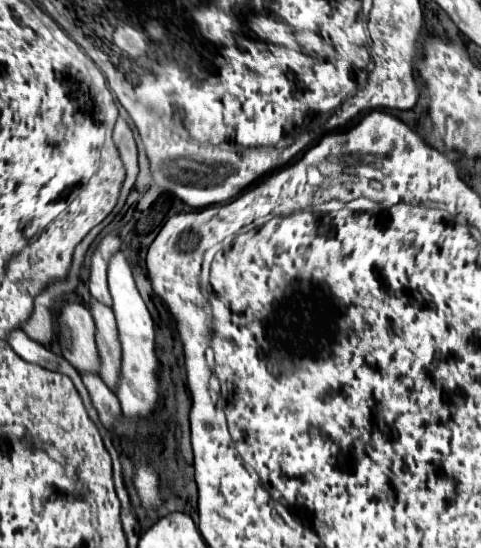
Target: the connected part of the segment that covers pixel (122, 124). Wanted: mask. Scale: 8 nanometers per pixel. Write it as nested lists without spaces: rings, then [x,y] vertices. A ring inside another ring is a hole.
[[[119,117],[117,123],[115,123],[113,141],[115,141],[115,147],[119,149],[121,161],[123,161],[125,171],[127,171],[127,177],[125,177],[125,183],[123,183],[123,193],[121,193],[121,197],[125,199],[127,189],[131,189],[133,183],[135,183],[135,179],[137,179],[139,167],[137,167],[137,147],[135,147],[135,139],[133,139],[133,133],[131,133],[131,129],[129,129],[129,125],[127,125],[127,121],[125,121],[123,117]]]

